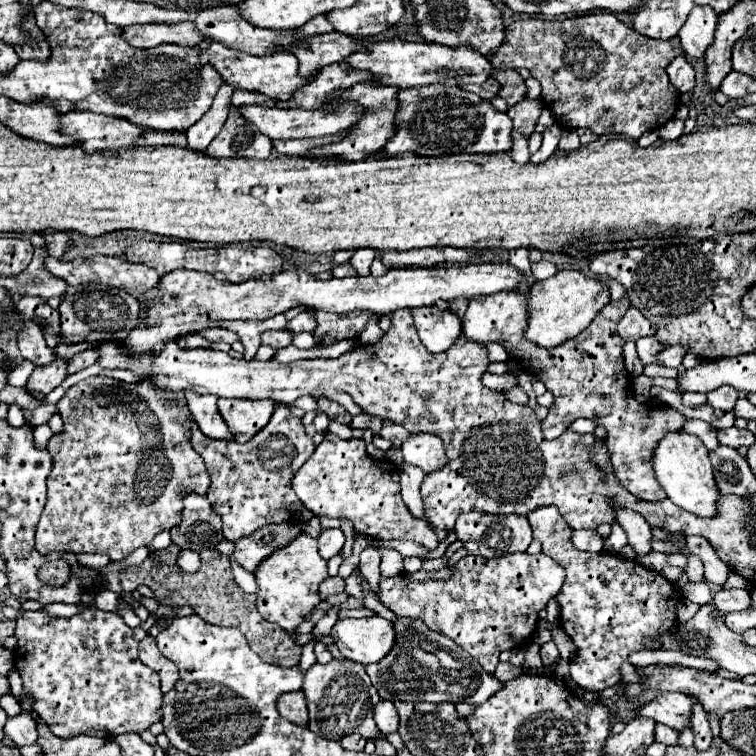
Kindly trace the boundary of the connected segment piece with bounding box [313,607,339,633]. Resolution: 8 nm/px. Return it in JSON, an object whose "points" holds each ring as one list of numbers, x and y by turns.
{"points":[[331,607,327,611,327,615,317,623,317,627,315,627,313,633,329,633,333,629,333,625,337,623,337,611,339,611,339,607]]}

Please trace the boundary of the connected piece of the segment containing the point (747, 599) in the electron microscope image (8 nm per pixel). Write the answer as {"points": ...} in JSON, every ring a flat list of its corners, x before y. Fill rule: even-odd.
{"points":[[721,589,713,597,713,605,725,615,733,611,745,611,751,607,751,593,747,589]]}

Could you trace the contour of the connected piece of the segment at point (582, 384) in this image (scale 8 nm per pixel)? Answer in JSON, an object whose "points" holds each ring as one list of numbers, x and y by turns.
{"points":[[501,291,471,299,463,321,463,333,471,341,501,343,529,375,541,379,547,385,547,391,555,395,555,403,549,407,549,415,543,421,545,439,559,437,559,433,579,417,595,419,609,433,605,445,609,449,613,473,619,483,643,501,663,501,667,493,655,479,653,451,665,433,683,427,685,417,677,409,659,407,659,403,643,405,635,401,621,355,625,341,617,333,617,323,629,307,631,303,627,297,611,301,605,305,605,309,601,309,601,313,597,313,593,325,573,337,573,341,565,341,565,345,559,345,557,349,541,349,523,337,527,321,527,297,521,297,517,291]]}

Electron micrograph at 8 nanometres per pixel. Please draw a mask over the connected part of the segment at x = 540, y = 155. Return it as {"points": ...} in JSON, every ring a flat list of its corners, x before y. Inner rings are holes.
{"points":[[551,125,551,127,543,133,543,145,541,145,541,149,539,149,537,153,531,155,531,161,533,161,533,163,543,163,543,161,547,161,547,159,555,153,555,149,557,149,557,145,559,145,559,139,561,139,561,127,559,127,559,125]]}

